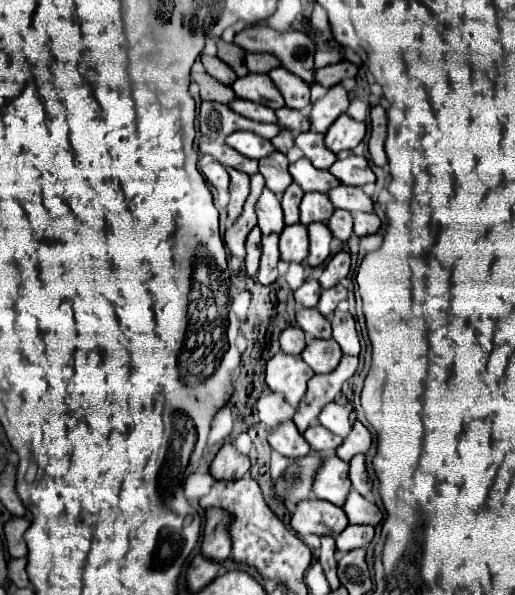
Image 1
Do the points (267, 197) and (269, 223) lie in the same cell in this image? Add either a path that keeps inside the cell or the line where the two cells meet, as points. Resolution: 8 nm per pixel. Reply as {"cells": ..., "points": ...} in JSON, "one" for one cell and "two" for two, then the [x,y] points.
{"cells":"one","points":[[268,211]]}

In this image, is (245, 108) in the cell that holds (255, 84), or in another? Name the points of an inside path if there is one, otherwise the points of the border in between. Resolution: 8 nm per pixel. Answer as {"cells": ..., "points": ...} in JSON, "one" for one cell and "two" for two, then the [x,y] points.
{"cells":"two","points":[[237,98],[247,99],[248,101],[253,101],[254,103],[260,103],[260,105],[265,105],[268,106],[270,109],[275,110]]}

